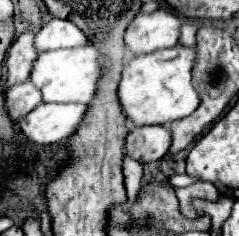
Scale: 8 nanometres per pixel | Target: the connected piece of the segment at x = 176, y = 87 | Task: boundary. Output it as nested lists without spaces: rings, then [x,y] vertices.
[[[184,45],[160,49],[132,59],[124,67],[122,81],[118,87],[124,113],[136,125],[166,125],[194,113],[200,105],[200,97],[192,87],[194,61],[196,61],[196,51]]]

